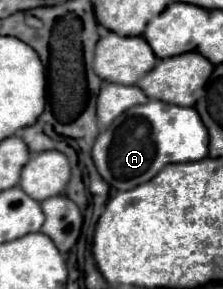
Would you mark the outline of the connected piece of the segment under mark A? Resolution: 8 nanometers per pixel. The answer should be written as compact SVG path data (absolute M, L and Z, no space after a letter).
M163 101L135 105L119 115L93 145L93 163L115 191L129 191L151 181L169 163L199 161L207 155L207 129L193 107L179 107Z

